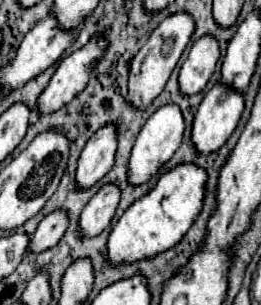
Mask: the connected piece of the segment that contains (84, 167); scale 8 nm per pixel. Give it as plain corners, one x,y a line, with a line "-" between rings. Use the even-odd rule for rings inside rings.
106,123
88,139
78,159
78,171
76,171
76,181
80,187
86,189
94,185
112,169
118,147
116,137
118,137
118,127
114,123

